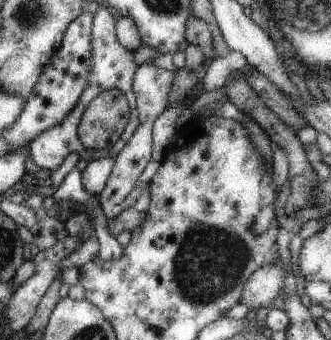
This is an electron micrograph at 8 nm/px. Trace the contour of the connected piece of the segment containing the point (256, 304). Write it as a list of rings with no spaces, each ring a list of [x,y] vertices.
[[[279,257],[277,263],[262,266],[248,279],[239,303],[247,306],[248,310],[271,307],[272,300],[283,287],[284,271]]]

